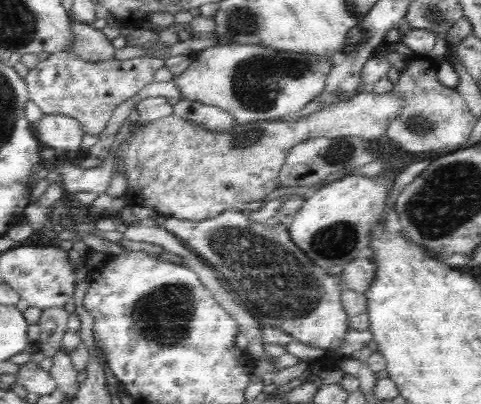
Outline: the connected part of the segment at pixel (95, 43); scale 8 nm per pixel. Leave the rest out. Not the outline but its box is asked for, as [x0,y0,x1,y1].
[71,23,115,63]

